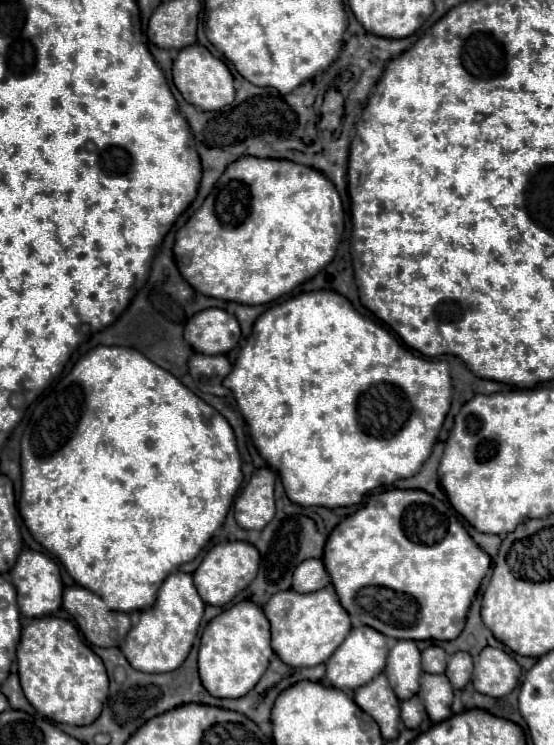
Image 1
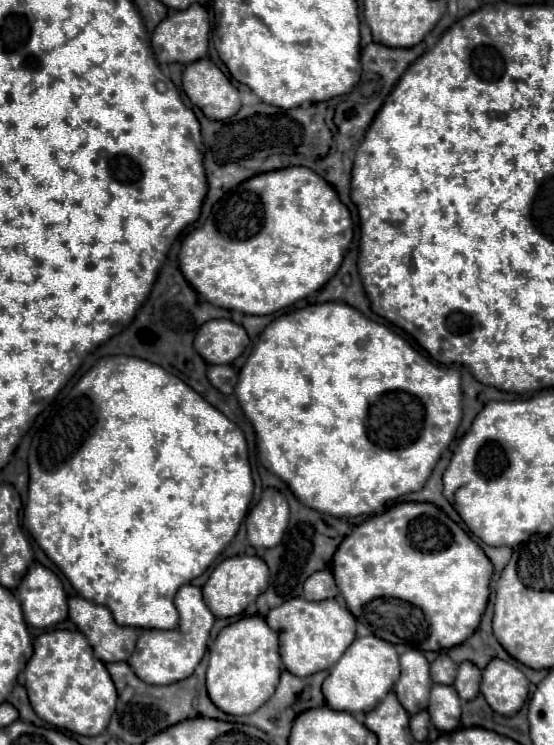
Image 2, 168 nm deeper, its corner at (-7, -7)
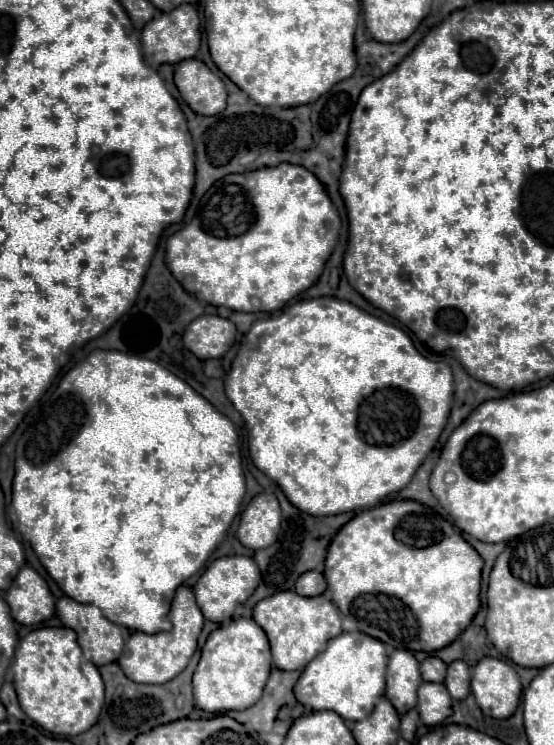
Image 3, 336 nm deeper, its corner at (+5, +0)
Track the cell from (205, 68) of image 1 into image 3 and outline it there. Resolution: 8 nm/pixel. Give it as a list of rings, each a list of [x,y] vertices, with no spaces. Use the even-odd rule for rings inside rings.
[[[200,59],[180,61],[174,71],[174,83],[194,113],[212,115],[226,109],[226,89],[222,79]]]

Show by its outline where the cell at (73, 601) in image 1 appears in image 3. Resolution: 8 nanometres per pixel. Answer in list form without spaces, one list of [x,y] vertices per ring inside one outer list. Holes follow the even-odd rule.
[[[62,597],[56,601],[56,615],[64,623],[64,627],[70,627],[78,633],[78,645],[82,647],[84,657],[88,661],[92,661],[98,667],[112,663],[112,661],[118,661],[122,647],[124,647],[122,629],[118,625],[114,625],[112,621],[108,621],[96,605],[86,605],[86,603],[78,603],[70,597]]]

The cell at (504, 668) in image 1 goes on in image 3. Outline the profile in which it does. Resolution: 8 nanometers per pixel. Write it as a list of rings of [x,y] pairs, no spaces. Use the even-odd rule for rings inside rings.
[[[482,657],[472,673],[472,693],[484,715],[506,719],[518,707],[522,683],[508,663],[494,657]]]

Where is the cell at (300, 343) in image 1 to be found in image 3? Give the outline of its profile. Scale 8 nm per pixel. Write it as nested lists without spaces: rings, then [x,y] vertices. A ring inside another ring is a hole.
[[[318,297],[318,299],[298,301],[272,317],[254,321],[242,339],[242,345],[238,349],[236,359],[232,361],[232,369],[226,379],[226,395],[232,401],[232,405],[240,411],[240,415],[244,417],[246,425],[248,425],[248,433],[250,433],[248,449],[250,449],[250,457],[252,457],[254,465],[280,485],[280,489],[286,493],[288,501],[294,507],[298,507],[300,511],[310,513],[314,517],[371,508],[376,503],[380,503],[386,495],[406,487],[410,483],[412,475],[416,473],[416,469],[420,467],[424,455],[434,447],[434,443],[438,441],[438,437],[446,425],[446,419],[448,419],[448,413],[452,407],[452,393],[454,393],[452,391],[452,369],[446,363],[426,359],[424,355],[418,353],[412,339],[402,329],[358,309],[356,305],[352,305],[348,301],[336,299],[336,297]]]

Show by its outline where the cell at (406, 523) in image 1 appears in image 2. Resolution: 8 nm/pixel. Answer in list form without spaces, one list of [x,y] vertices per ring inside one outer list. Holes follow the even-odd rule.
[[[402,502],[402,504],[396,504],[392,508],[388,508],[384,514],[378,514],[378,516],[372,516],[368,520],[364,520],[360,526],[354,528],[354,532],[350,536],[346,536],[342,540],[342,544],[338,546],[336,554],[334,554],[334,566],[332,566],[332,574],[336,578],[336,584],[340,588],[340,594],[348,606],[348,610],[354,614],[354,618],[368,626],[378,638],[390,642],[390,644],[404,644],[408,648],[414,648],[414,650],[422,650],[422,652],[428,652],[428,650],[450,650],[458,644],[462,644],[466,638],[470,638],[474,634],[474,630],[478,628],[480,624],[480,618],[486,610],[486,604],[488,604],[488,596],[490,596],[490,578],[492,578],[492,562],[488,560],[488,556],[480,550],[480,546],[454,522],[446,516],[446,512],[442,512],[438,506],[434,504],[426,504],[426,502]]]

